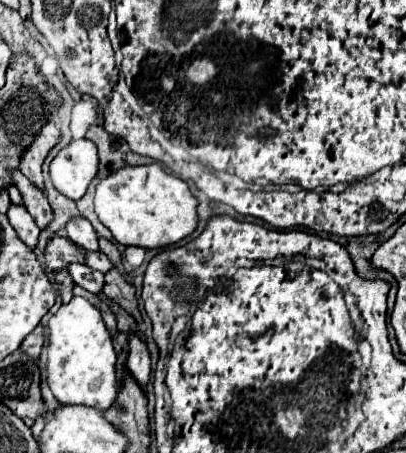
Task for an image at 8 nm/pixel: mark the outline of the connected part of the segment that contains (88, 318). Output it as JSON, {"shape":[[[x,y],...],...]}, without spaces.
{"shape":[[[85,298],[63,304],[49,320],[49,388],[63,406],[89,406],[105,412],[117,400],[115,350],[101,312]]]}

